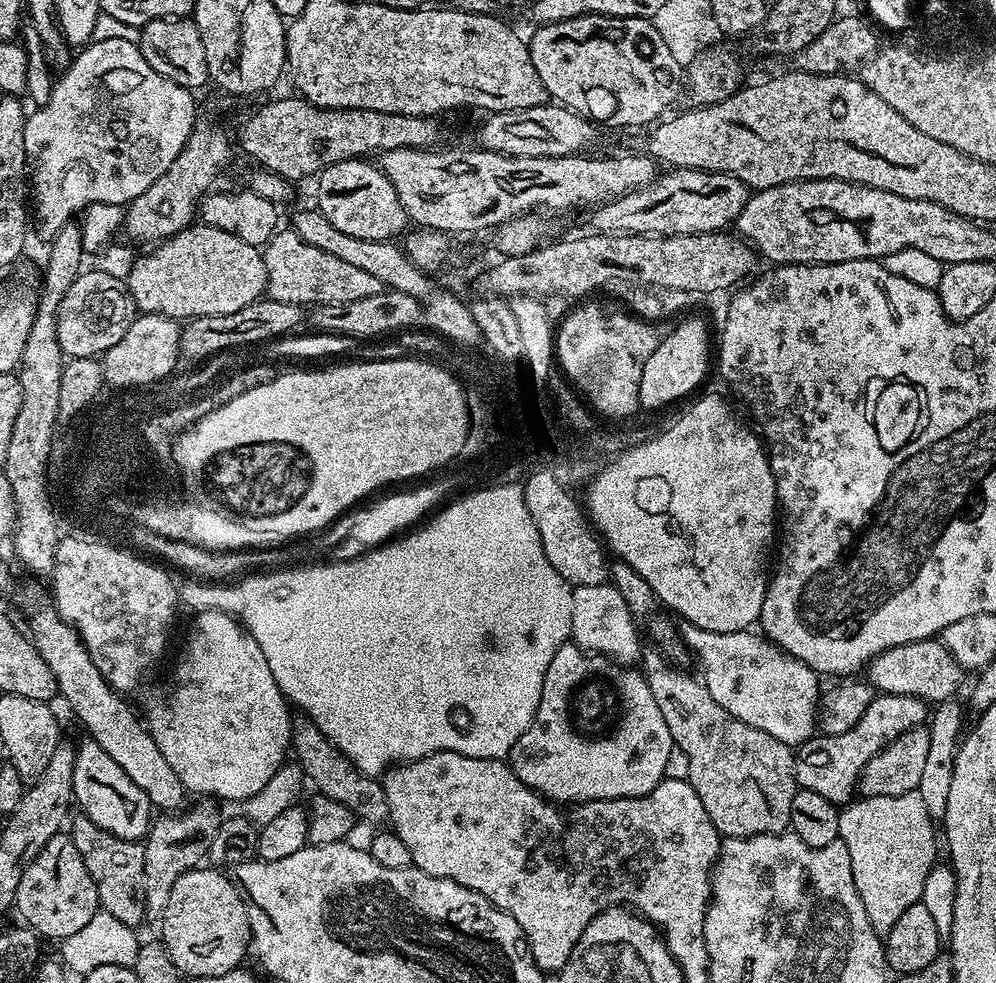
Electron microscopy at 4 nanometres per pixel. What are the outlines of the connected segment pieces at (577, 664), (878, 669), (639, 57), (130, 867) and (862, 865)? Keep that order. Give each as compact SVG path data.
M569 642L558 650L558 654L554 654L554 662L550 662L546 670L546 678L542 682L542 698L538 702L534 722L530 722L526 734L522 734L518 742L514 742L514 746L507 754L506 763L526 787L534 789L545 800L553 801L560 806L575 806L585 804L587 800L621 800L650 794L650 790L654 790L660 781L665 779L666 762L670 762L670 754L673 750L672 735L666 726L666 718L662 718L662 710L658 710L658 702L654 702L654 694L650 694L650 686L646 682L643 671L618 664L607 656L589 654L581 650L577 644Z
M936 638L894 646L875 656L866 669L867 683L877 693L885 696L913 696L925 702L939 702L955 697L959 693L960 675L960 664Z
M583 16L541 24L535 31L532 40L530 36L527 41L528 53L536 77L549 97L597 125L655 125L680 92L682 96L682 67L670 54L651 19Z
M83 814L77 817L76 821L71 821L70 835L74 846L78 846L78 854L82 854L82 862L86 862L86 870L90 870L90 878L98 890L100 908L114 914L114 918L118 918L118 922L122 922L127 928L139 929L139 924L146 920L142 886L143 843L118 838L102 830L102 826L94 826L94 822L90 822Z
M914 791L906 794L894 794L893 796L865 796L853 799L840 808L838 830L840 831L839 839L844 843L846 851L850 854L850 870L854 870L854 886L858 886L858 898L862 898L862 906L866 906L866 918L874 926L874 930L880 937L887 937L888 933L895 929L898 918L902 918L902 914L913 911L920 904L922 886L926 886L926 874L930 874L930 870L938 862L938 856L936 856L937 825L932 820L929 811L926 810L926 805L922 802L918 792Z

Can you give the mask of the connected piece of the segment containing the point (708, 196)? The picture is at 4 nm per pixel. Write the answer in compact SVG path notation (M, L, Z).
M674 168L657 175L651 184L628 192L617 200L595 207L588 216L589 233L633 232L639 236L685 236L719 232L735 221L748 200L750 189L737 176L703 172L697 168Z

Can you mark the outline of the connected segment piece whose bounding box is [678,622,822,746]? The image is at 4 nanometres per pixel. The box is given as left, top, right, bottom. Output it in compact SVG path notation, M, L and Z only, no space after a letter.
M684 622L678 631L685 648L694 654L704 671L702 683L710 698L722 710L789 746L805 744L817 735L822 687L821 677L814 669L780 651L767 639L756 637L752 630L711 632Z

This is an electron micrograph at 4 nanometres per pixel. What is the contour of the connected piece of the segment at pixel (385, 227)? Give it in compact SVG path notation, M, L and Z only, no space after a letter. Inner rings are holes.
M357 158L329 164L319 173L320 185L316 188L314 204L333 226L342 230L343 234L353 238L391 241L409 227L410 221L386 174L381 172L375 163L368 163L372 162Z

